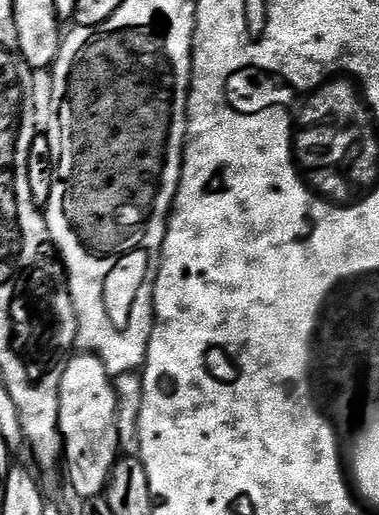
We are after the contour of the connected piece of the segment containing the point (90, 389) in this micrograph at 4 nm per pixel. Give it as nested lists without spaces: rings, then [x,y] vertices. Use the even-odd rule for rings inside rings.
[[[74,354],[66,363],[64,378],[60,382],[60,418],[58,428],[62,432],[64,453],[64,476],[70,479],[74,492],[85,498],[98,498],[110,483],[110,472],[120,459],[118,446],[118,399],[114,393],[112,373],[106,369],[99,356]]]

